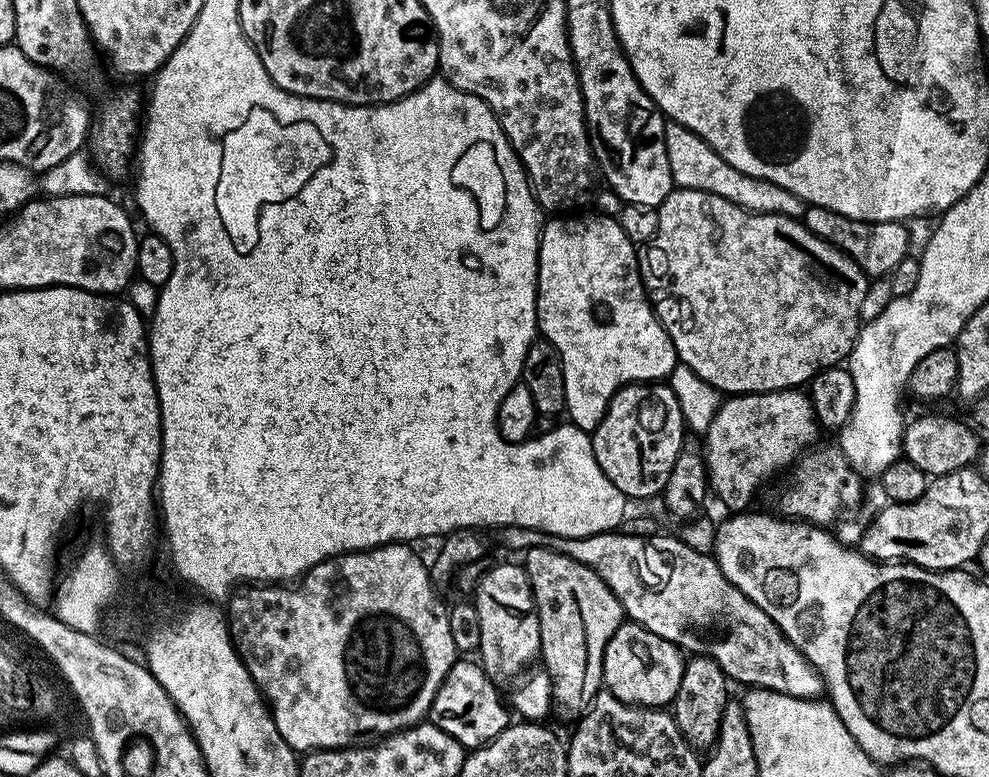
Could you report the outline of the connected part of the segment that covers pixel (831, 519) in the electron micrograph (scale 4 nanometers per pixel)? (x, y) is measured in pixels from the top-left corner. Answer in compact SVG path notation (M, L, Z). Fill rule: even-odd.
M813 447L804 453L790 469L792 477L780 492L779 515L784 518L803 520L805 524L832 526L847 508L852 508L864 496L862 477L852 469L839 447Z

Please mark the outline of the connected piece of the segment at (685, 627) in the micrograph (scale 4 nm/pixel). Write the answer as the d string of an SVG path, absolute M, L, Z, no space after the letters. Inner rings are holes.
M533 528L499 529L500 540L512 552L523 554L530 548L550 547L555 552L590 566L610 586L614 598L624 607L624 615L633 624L640 624L646 631L664 638L688 654L708 656L723 670L729 681L748 684L752 688L765 688L781 692L803 700L817 699L824 692L824 679L816 673L816 668L778 630L778 626L757 604L750 602L742 590L738 590L722 574L715 555L698 553L692 550L675 535L657 534L651 539L632 537L619 530L599 532L593 536L549 536Z

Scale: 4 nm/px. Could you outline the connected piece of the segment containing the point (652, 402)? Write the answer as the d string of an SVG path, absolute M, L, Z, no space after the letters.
M664 382L651 384L627 384L619 388L614 398L608 403L602 422L590 433L592 437L592 453L602 466L602 474L614 482L614 486L625 498L632 496L636 500L644 500L647 496L659 497L666 486L667 476L679 450L683 446L686 429L682 410L678 410L678 398L674 398L671 388Z

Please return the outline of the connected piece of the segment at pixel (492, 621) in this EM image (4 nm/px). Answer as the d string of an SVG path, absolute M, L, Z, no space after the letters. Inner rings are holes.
M493 563L476 587L474 603L482 625L479 663L493 684L504 686L507 680L515 681L525 671L523 668L540 655L540 627L528 575L519 563Z

